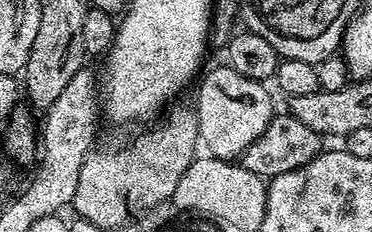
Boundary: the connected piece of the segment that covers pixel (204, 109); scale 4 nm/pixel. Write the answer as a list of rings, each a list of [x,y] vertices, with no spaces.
[[[219,65],[219,69],[212,70],[206,78],[203,76],[197,82],[198,139],[201,148],[209,156],[219,157],[222,161],[234,161],[241,158],[242,152],[253,141],[260,139],[264,127],[268,127],[276,115],[276,108],[263,82],[244,79],[244,75],[232,71],[229,65]]]

